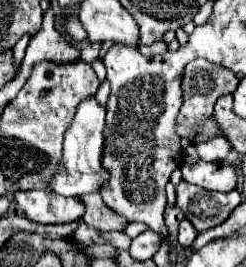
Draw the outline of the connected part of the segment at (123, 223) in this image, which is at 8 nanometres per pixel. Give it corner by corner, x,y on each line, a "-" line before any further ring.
91,194
91,196
81,196
81,200
85,202
85,214
83,214
83,222
87,226
93,226
101,232
107,232
107,230
119,230
123,232
129,224
127,218
123,218
121,214
109,210
105,206
105,202
101,200
99,194

